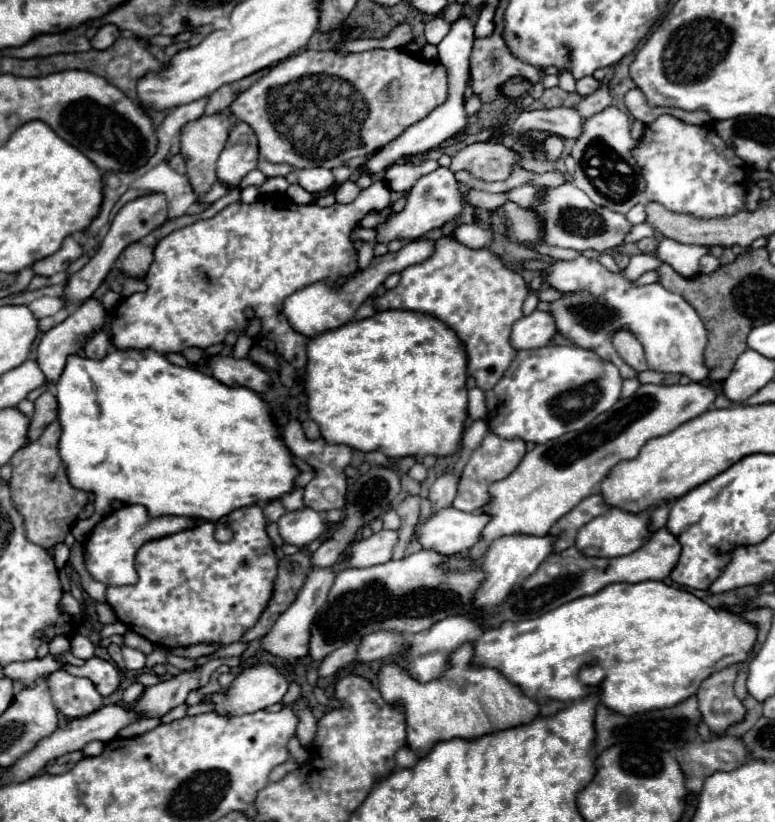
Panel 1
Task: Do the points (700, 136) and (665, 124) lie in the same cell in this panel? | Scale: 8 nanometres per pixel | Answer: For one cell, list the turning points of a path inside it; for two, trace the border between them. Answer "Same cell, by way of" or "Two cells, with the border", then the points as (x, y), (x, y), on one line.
Same cell, by way of (682, 135)

